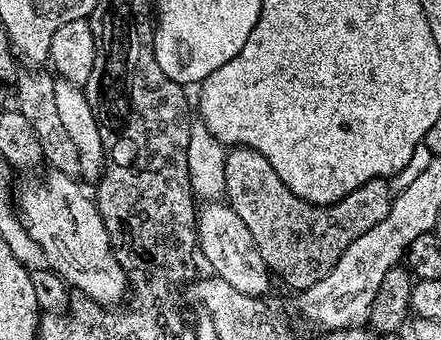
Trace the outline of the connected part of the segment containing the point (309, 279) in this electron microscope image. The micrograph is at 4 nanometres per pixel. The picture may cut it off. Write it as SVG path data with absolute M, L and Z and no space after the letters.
M233 146L226 151L225 156L224 199L229 207L235 210L235 214L239 214L239 218L243 218L243 222L247 222L247 230L251 230L251 234L255 238L255 246L259 250L263 262L269 267L270 273L276 279L278 276L289 288L304 290L315 286L315 282L327 278L331 266L335 266L335 262L339 262L339 258L343 258L343 250L347 250L347 246L351 246L351 242L355 242L355 238L359 238L359 234L367 234L367 230L371 230L371 226L379 226L379 222L383 222L383 218L387 218L389 207L393 205L394 193L389 192L390 181L388 179L363 182L363 186L359 186L359 190L351 190L351 194L347 194L347 198L334 204L312 204L296 196L285 185L283 178L279 178L279 174L275 174L275 166L271 166L271 162L267 162L267 158L263 158L263 154L259 154L254 148Z

